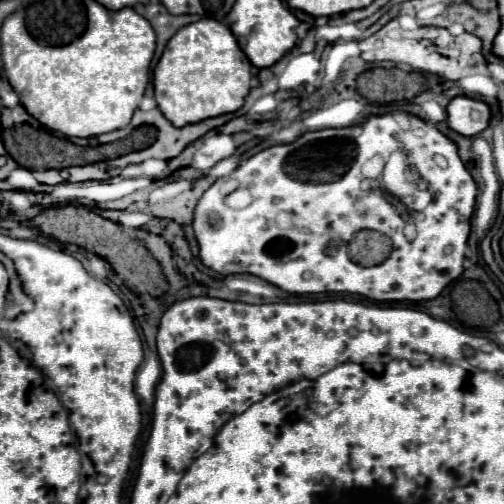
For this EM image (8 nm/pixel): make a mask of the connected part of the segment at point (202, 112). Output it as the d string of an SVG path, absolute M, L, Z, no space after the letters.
M204 18L182 26L166 44L154 68L154 94L162 114L174 126L186 126L242 108L250 92L250 80L252 64L240 50L230 28L214 18Z

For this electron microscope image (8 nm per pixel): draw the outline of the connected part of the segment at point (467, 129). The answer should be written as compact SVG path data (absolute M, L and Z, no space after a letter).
M456 96L448 104L448 122L450 122L450 128L456 130L458 134L476 136L488 128L490 120L492 120L490 106L482 100Z

